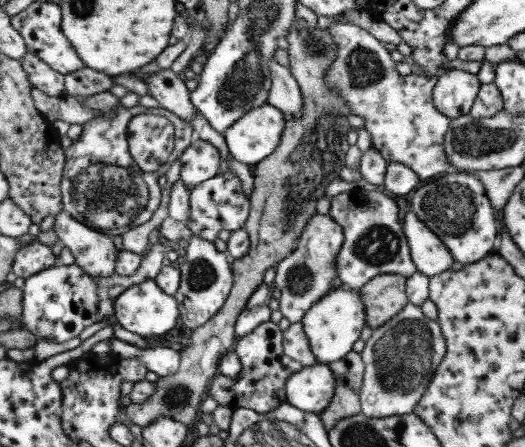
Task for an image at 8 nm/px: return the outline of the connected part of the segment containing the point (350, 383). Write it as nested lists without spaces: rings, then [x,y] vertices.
[[[352,352],[341,361],[329,365],[336,374],[336,394],[326,411],[320,415],[325,426],[331,429],[342,418],[362,413],[361,392],[365,377],[365,362],[361,353]]]

